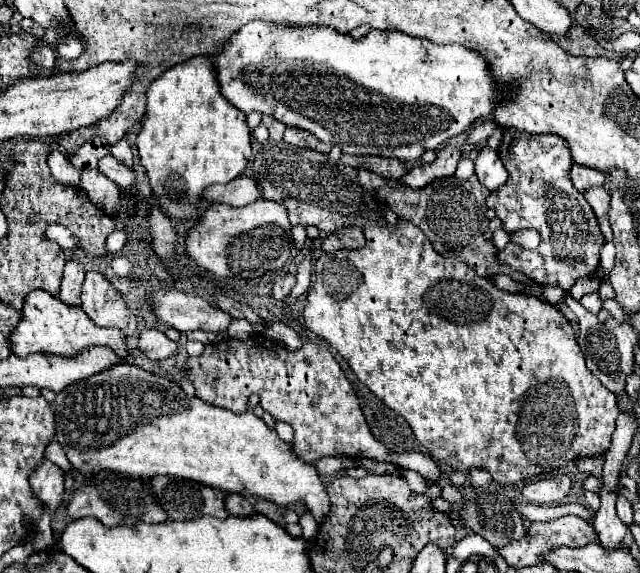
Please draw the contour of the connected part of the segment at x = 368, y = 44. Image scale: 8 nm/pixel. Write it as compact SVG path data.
M250 21L244 27L240 27L222 47L218 55L212 55L214 71L218 77L220 93L224 99L228 99L234 107L238 107L244 113L258 111L264 115L274 115L288 127L302 127L306 131L312 131L320 141L330 145L340 145L344 153L350 155L382 155L382 157L394 157L400 161L416 161L422 157L428 149L438 149L448 139L464 133L476 119L488 117L494 113L498 103L504 101L506 91L498 85L498 79L490 71L490 63L474 49L462 47L462 45L436 45L424 37L410 37L402 31L376 31L370 29L360 39L354 39L348 33L340 33L334 27L328 25L316 25L316 27L298 27L298 25L282 25L282 23L270 23L270 21Z

